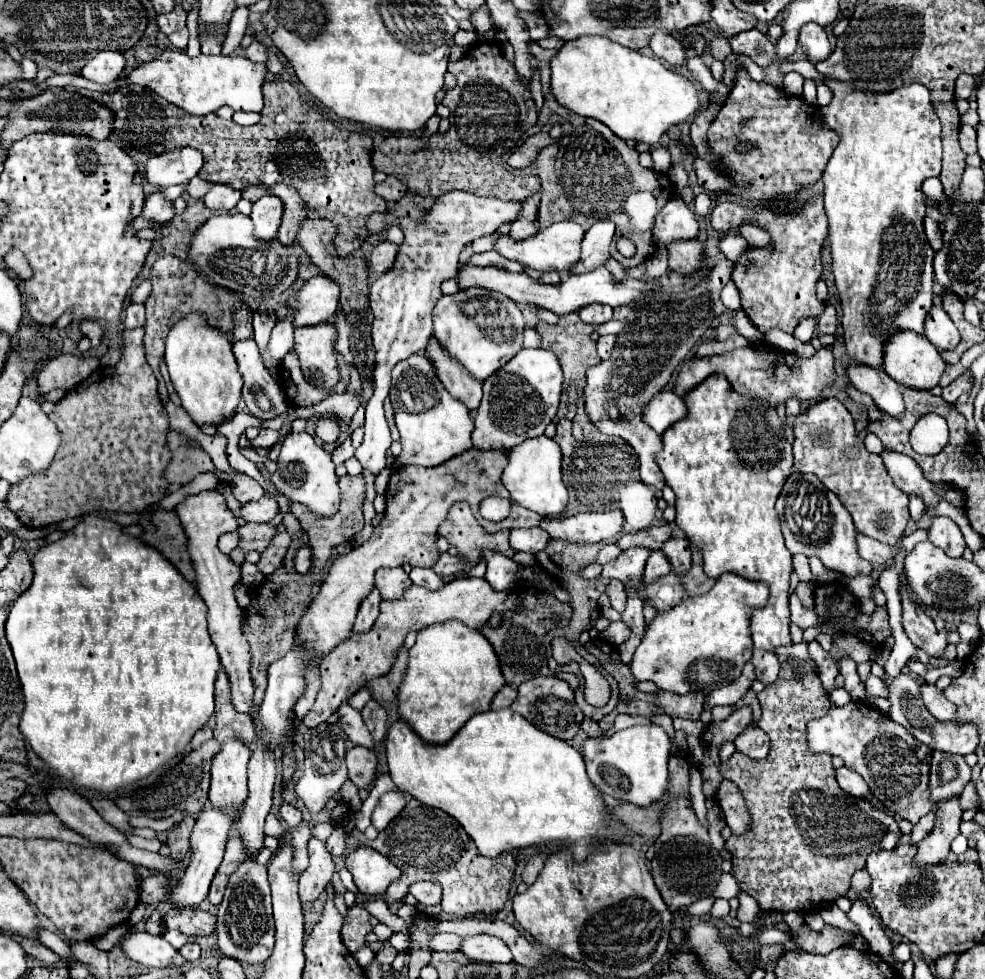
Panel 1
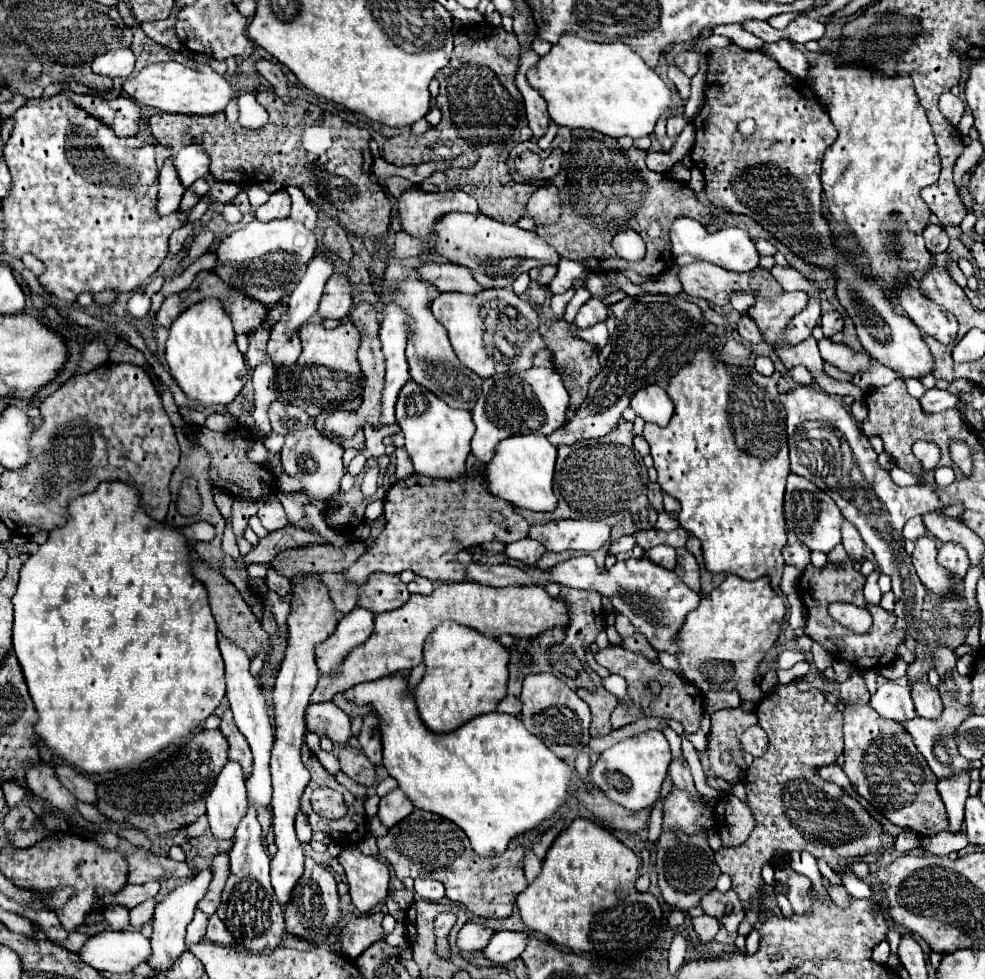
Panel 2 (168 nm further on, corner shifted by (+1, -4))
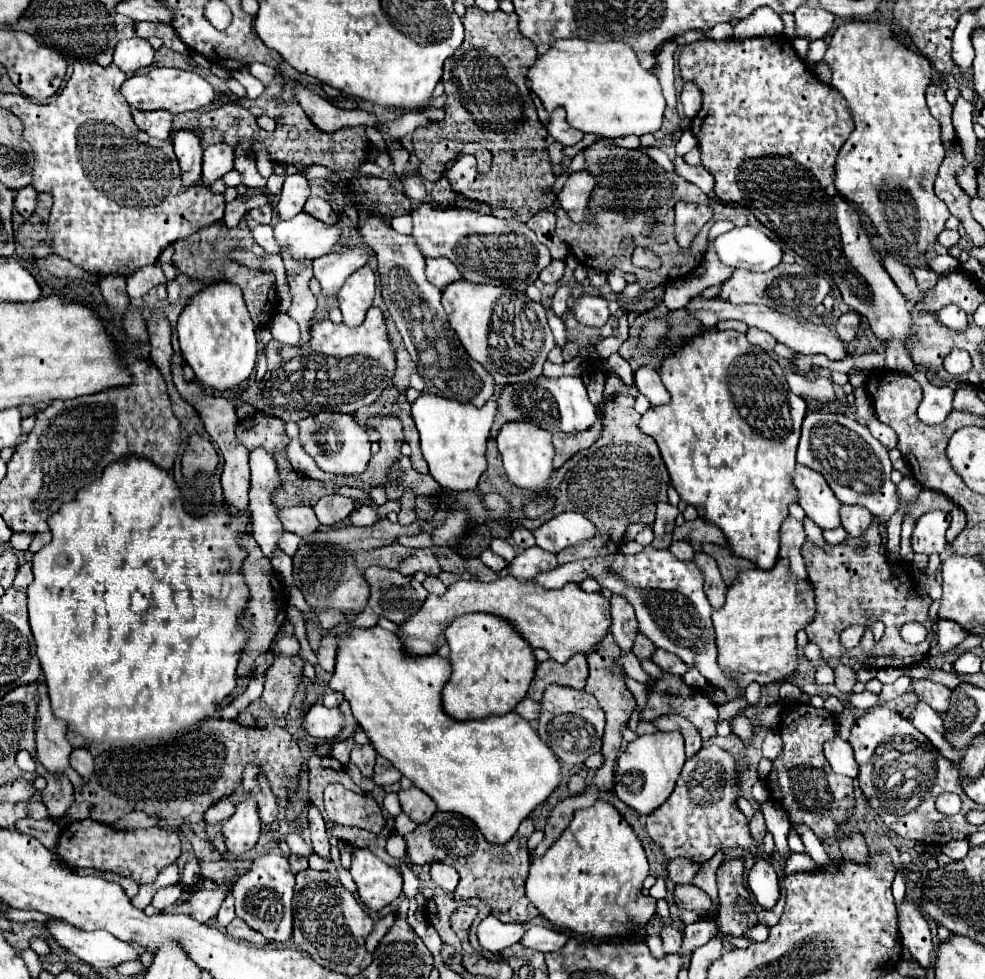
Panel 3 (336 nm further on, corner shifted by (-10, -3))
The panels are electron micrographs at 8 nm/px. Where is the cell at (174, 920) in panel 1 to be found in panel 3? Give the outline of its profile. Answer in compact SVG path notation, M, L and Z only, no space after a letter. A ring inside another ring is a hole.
M234 919L234 921L226 927L226 931L228 931L232 937L246 939L246 941L250 941L250 943L258 943L258 945L270 943L264 935L260 935L260 933L258 933L258 931L254 931L254 929L250 929L242 919Z

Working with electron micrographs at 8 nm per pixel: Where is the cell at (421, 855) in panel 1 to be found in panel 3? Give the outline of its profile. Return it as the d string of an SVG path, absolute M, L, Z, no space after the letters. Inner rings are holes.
M438 811L430 821L418 825L418 829L408 833L404 839L406 853L414 865L426 865L438 859L458 871L460 883L456 887L456 901L462 903L468 899L482 899L492 909L494 917L500 917L502 921L528 923L540 915L540 911L524 895L524 881L530 867L530 851L526 841L532 833L534 821L528 817L510 841L494 845L484 839L480 829L468 817Z

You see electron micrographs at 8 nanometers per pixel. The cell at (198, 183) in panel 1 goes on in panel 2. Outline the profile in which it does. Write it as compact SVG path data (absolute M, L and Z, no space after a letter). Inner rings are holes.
M207 176L207 182L209 182L209 198L215 200L215 202L221 202L221 204L227 204L231 202L239 192L241 192L241 186L237 184L227 184L227 182L215 182L211 176Z

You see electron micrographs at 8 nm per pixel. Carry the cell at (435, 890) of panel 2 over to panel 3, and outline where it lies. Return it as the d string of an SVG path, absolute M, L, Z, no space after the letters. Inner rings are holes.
M434 861L430 865L430 877L438 887L442 887L448 893L452 893L456 889L456 885L458 885L456 869L452 869L452 867L448 867L448 865L440 863L440 861Z

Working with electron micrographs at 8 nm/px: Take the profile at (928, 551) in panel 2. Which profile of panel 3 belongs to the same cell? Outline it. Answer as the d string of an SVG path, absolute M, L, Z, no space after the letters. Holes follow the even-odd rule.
M928 511L928 515L922 515L912 533L914 553L942 553L946 549L946 529L950 521L950 513L944 511Z

